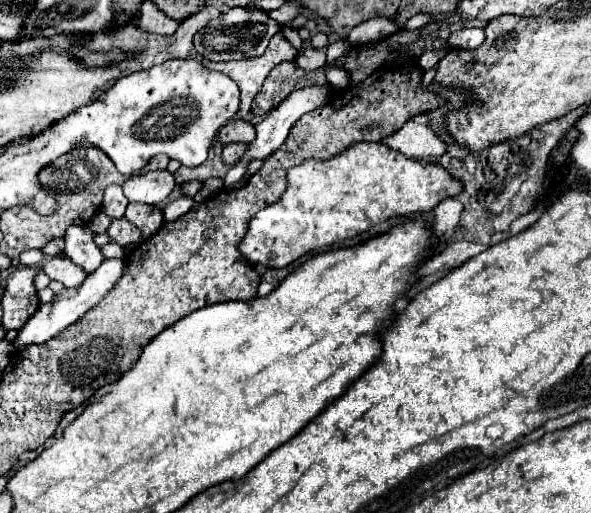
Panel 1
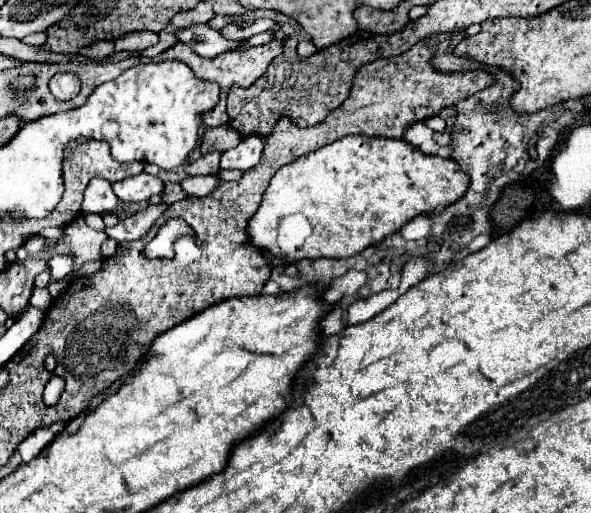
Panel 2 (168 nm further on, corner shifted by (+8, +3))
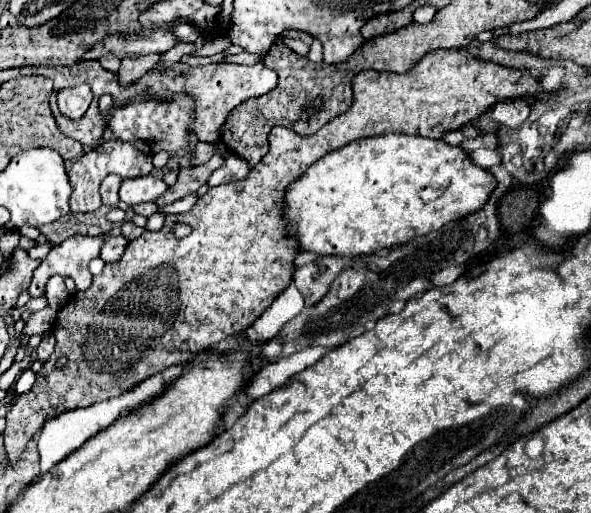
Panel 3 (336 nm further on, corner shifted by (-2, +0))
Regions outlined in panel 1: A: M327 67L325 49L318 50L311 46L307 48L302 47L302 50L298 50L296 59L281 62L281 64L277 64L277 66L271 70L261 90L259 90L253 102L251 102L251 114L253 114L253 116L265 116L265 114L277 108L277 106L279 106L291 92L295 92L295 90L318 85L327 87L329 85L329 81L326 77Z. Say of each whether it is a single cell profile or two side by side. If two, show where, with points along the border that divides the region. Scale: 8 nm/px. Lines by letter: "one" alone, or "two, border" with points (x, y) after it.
A: two, border (296, 59), (295, 62), (305, 70), (316, 69), (325, 64)

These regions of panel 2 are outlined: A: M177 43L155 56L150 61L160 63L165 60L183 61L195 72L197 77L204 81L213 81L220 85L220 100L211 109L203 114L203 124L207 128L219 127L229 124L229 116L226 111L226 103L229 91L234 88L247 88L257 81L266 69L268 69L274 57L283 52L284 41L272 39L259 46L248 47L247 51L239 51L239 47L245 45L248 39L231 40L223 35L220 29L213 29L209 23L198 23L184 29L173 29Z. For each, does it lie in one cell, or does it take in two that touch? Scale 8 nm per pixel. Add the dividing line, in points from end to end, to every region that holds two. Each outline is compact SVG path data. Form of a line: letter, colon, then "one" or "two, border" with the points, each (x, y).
A: two, border (177, 40), (186, 43), (198, 55), (207, 58), (231, 50), (238, 50)

